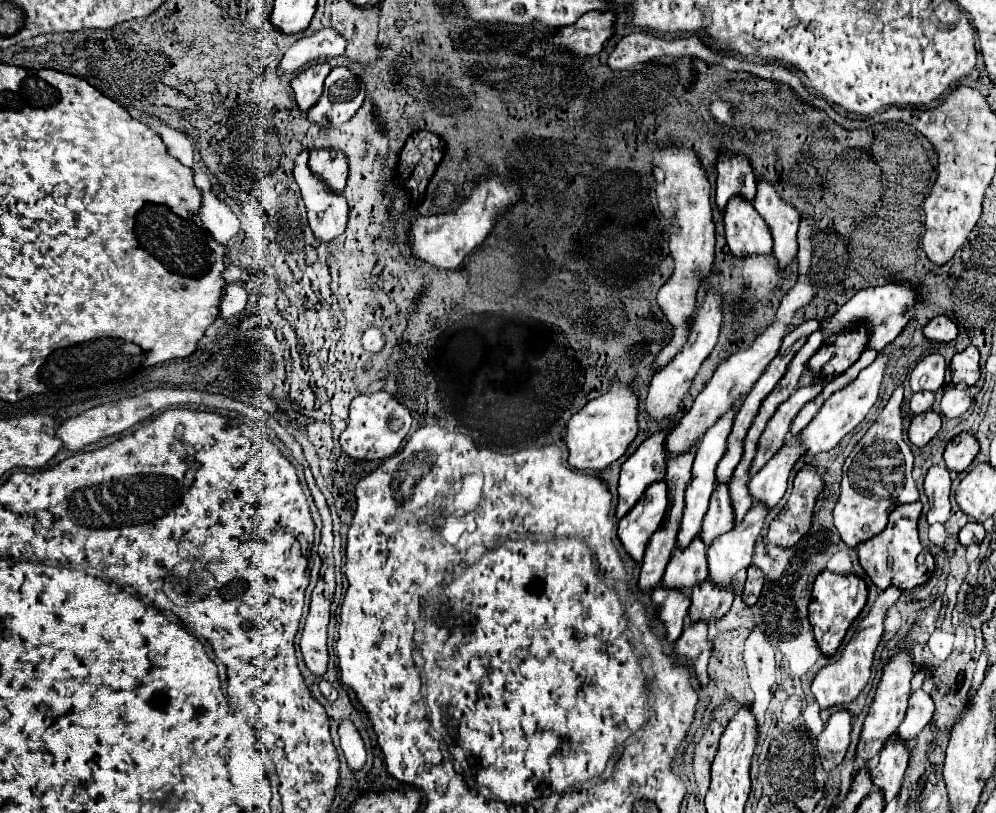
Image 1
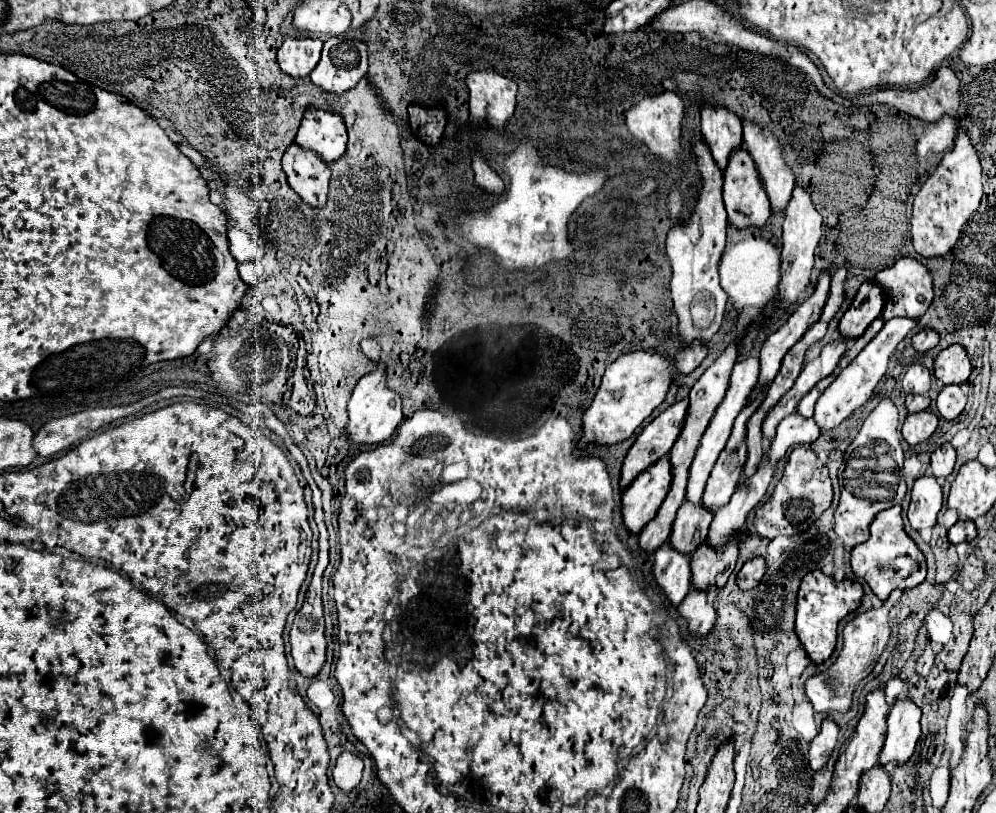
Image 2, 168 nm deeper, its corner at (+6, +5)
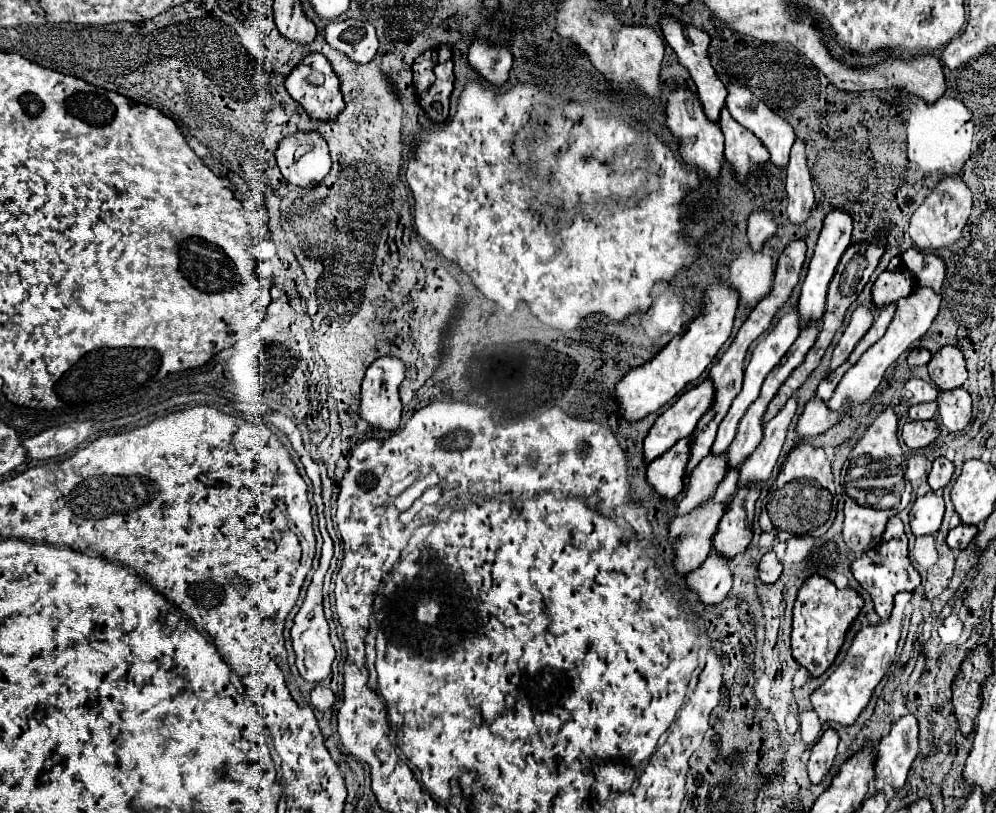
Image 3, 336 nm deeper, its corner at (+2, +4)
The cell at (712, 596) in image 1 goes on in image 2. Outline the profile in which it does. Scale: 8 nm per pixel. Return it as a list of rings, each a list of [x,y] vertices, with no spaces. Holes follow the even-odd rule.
[[[733,539],[733,543],[723,547],[721,551],[715,551],[707,547],[707,543],[703,543],[703,547],[699,547],[695,555],[691,555],[691,585],[699,591],[707,591],[713,585],[717,589],[725,587],[729,575],[733,573],[737,557],[737,539]]]

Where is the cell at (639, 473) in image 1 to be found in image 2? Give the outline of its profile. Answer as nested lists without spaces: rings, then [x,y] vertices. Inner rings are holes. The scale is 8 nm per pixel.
[[[687,399],[677,401],[675,405],[667,407],[663,413],[659,413],[637,437],[633,447],[629,449],[623,467],[621,467],[621,479],[619,489],[623,491],[627,485],[633,483],[633,479],[643,473],[647,467],[655,465],[663,455],[669,453],[675,439],[681,433],[683,421],[687,411]]]

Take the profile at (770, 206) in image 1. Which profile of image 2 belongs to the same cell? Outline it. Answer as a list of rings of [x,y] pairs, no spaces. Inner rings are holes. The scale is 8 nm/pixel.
[[[745,121],[743,143],[757,167],[761,185],[767,191],[771,211],[785,211],[791,201],[791,191],[795,187],[795,175],[783,163],[775,137],[771,133],[761,131],[761,127]]]

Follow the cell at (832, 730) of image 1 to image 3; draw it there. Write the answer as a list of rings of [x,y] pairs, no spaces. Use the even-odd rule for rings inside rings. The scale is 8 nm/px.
[[[829,728],[823,732],[819,742],[811,748],[807,772],[809,772],[809,780],[813,784],[819,784],[823,780],[823,776],[829,772],[829,768],[835,760],[835,754],[837,754],[837,744],[839,744],[839,736],[835,730]]]

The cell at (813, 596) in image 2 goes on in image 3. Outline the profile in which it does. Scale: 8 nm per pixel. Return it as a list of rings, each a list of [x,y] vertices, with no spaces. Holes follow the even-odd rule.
[[[811,576],[801,586],[793,606],[793,628],[791,628],[791,650],[799,666],[803,666],[813,678],[819,678],[835,660],[847,630],[855,622],[863,608],[863,598],[851,590],[837,590],[823,576]]]

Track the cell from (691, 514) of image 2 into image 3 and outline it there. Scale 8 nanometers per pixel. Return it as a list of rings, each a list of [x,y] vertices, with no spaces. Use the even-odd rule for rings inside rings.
[[[709,452],[709,456],[705,456],[689,474],[685,496],[679,502],[679,514],[691,512],[691,508],[697,508],[699,504],[703,504],[703,500],[711,496],[715,484],[723,480],[725,472],[727,472],[727,456],[725,454],[713,456]]]

